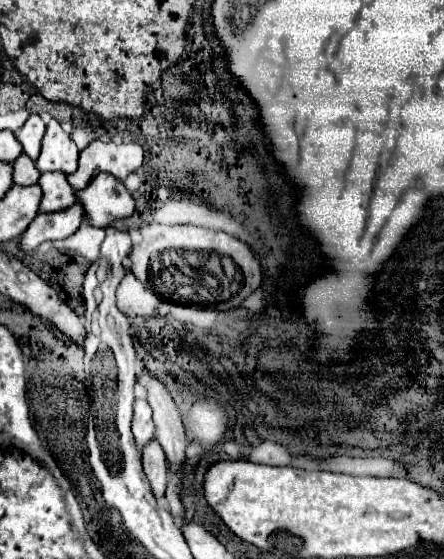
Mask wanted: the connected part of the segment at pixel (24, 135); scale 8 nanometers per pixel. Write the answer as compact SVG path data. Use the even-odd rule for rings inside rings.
M29 115L25 125L17 131L17 141L21 143L23 153L33 161L39 157L43 135L45 135L45 123L39 115Z

